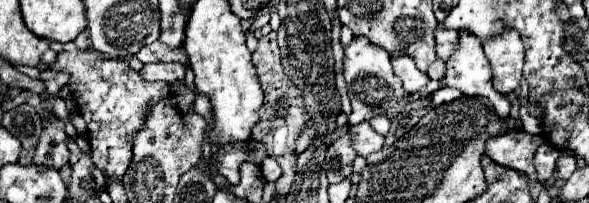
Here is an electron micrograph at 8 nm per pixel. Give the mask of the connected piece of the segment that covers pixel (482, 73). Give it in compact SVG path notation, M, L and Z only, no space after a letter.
M459 33L459 45L447 61L447 87L459 89L463 95L487 97L499 117L507 117L511 103L491 85L489 61L483 53L481 41L473 33Z

